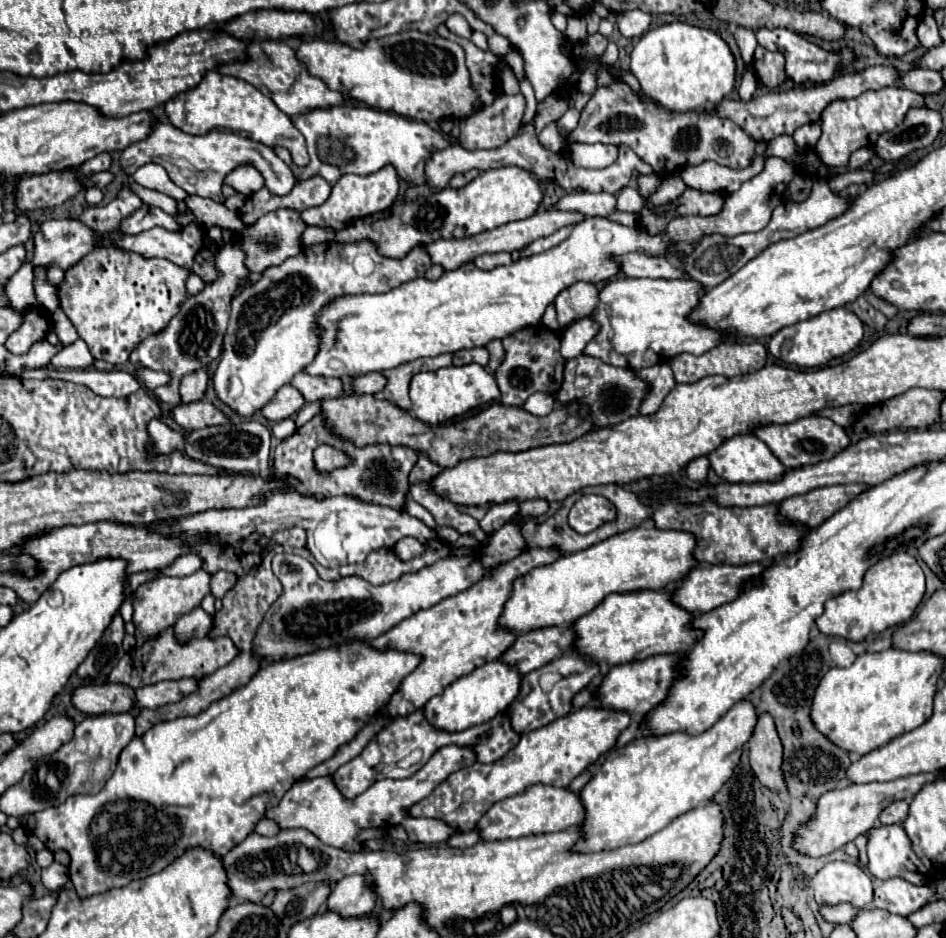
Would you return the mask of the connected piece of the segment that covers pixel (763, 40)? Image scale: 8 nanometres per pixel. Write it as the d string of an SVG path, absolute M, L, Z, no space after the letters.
M758 28L756 32L756 40L760 46L768 48L768 50L778 50L784 54L786 58L786 74L796 80L796 82L806 82L806 80L814 80L814 82L824 82L824 80L830 80L836 70L840 68L840 64L846 64L854 58L854 52L852 50L842 50L840 54L830 54L822 48L818 48L816 44L804 40L800 34L792 32L792 30L786 30L786 28Z

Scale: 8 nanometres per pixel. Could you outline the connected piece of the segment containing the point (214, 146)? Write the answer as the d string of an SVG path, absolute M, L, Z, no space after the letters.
M156 122L148 138L124 148L120 154L120 166L128 176L134 174L140 166L148 162L156 162L164 166L172 182L180 186L182 190L186 190L188 194L198 194L198 196L204 196L204 198L220 203L225 201L222 190L220 190L224 182L224 174L240 166L240 162L252 162L252 166L256 166L262 172L266 186L268 190L272 190L272 194L284 196L296 184L296 178L292 176L288 166L274 154L272 148L260 142L238 136L234 132L220 132L220 130L212 130L204 136L192 136L192 134L178 130L170 122Z

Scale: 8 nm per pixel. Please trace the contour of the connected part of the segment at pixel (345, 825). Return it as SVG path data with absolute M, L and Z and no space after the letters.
M444 746L440 748L428 764L424 764L414 776L406 780L378 780L374 782L364 794L356 796L354 800L346 800L340 790L334 786L332 776L320 776L312 780L298 780L292 784L292 788L284 794L280 804L272 810L266 810L266 818L272 818L278 822L282 830L292 830L292 828L306 828L312 830L324 844L348 850L348 852L360 852L363 849L362 842L356 840L356 836L366 830L366 828L390 828L390 826L402 826L408 832L410 842L420 842L420 844L438 844L444 842L454 830L450 826L444 826L444 822L436 822L430 818L408 818L404 810L420 798L426 798L448 774L470 766L476 762L476 754L472 748L460 748L460 746Z

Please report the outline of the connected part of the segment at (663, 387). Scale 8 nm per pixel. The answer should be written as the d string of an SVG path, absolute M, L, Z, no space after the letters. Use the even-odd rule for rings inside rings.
M664 362L664 364L660 364L660 366L644 368L644 370L640 370L638 374L640 374L640 378L644 378L644 380L650 384L650 394L648 394L648 398L642 402L642 408L640 408L640 412L642 412L644 416L650 416L650 414L654 414L654 412L660 408L662 400L664 400L664 398L668 396L668 392L676 386L674 372L672 372L670 364Z

